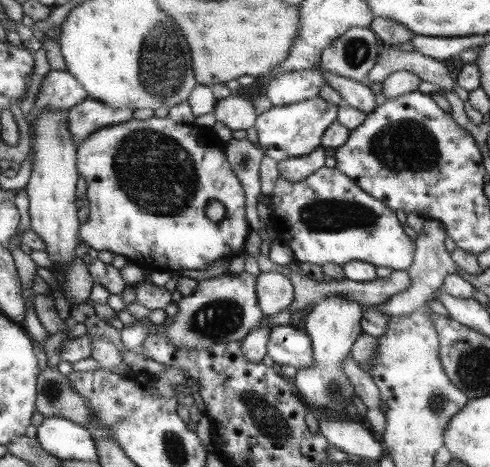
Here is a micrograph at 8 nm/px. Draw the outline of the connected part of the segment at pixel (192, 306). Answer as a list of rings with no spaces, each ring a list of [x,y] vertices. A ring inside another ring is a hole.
[[[242,269],[197,282],[194,293],[177,301],[178,311],[164,324],[161,334],[180,349],[211,349],[217,343],[240,340],[264,317],[255,294],[255,277]]]

